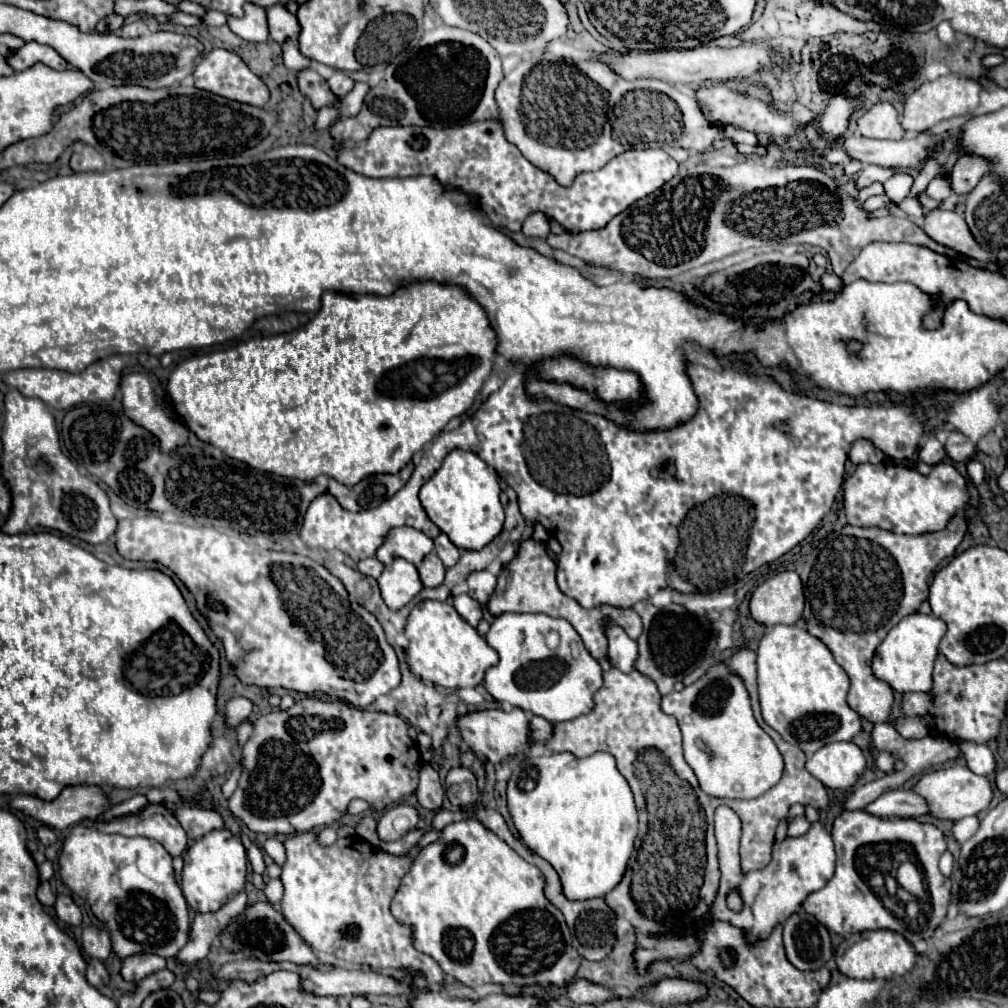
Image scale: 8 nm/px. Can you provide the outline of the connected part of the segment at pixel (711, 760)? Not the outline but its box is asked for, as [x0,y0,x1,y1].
[661,647,783,799]

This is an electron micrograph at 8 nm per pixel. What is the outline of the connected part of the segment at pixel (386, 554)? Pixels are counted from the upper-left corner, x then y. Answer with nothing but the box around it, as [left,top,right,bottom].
[377,527,433,565]

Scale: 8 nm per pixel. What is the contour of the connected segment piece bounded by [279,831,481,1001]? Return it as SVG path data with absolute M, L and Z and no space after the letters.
M313 831L289 837L285 841L285 849L287 861L281 873L285 893L279 903L279 911L313 947L313 951L385 973L397 973L409 967L429 985L443 985L441 991L451 997L471 1001L481 999L471 987L453 979L449 981L435 959L413 947L411 929L393 919L389 905L399 889L401 877L411 867L409 857L379 851L365 839L359 839L359 835L337 839L329 847L319 847L317 833Z

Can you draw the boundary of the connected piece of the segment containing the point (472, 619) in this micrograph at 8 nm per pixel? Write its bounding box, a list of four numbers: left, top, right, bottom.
[453,593,483,627]

